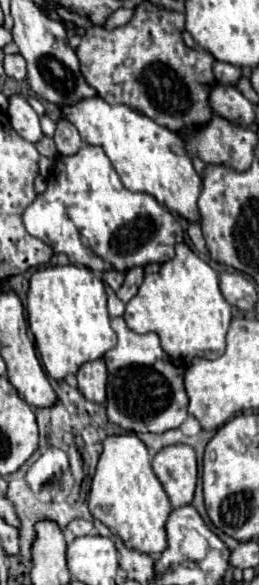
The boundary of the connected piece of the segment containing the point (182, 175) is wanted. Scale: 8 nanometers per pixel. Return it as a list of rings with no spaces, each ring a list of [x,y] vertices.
[[[99,96],[63,108],[63,116],[77,126],[87,144],[95,144],[105,150],[127,190],[147,192],[155,196],[159,204],[165,204],[171,212],[183,216],[187,222],[199,222],[197,198],[201,194],[203,180],[195,172],[181,136],[123,104],[111,106]]]

